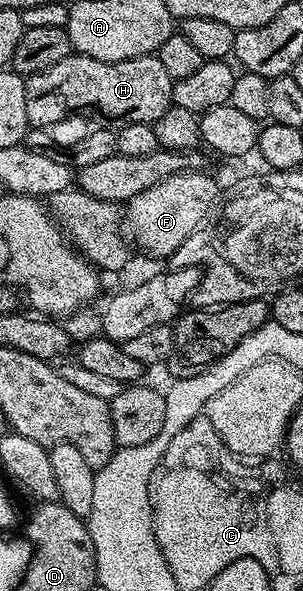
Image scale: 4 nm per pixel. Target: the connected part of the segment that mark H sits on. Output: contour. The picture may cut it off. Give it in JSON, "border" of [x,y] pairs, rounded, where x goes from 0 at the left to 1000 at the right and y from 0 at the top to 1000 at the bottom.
{"border":[[[515,91],[446,96],[419,103],[314,103],[314,96],[228,93],[195,110],[168,110],[168,117],[142,117],[142,124],[116,124],[83,135],[89,151],[89,205],[109,218],[175,218],[185,208],[211,205],[224,195],[241,195],[251,188],[284,188],[294,195],[337,195],[337,203],[373,205],[386,201],[389,210],[406,208],[498,208],[538,198],[551,184],[574,179],[568,134],[538,117],[538,103],[525,103]]]}

